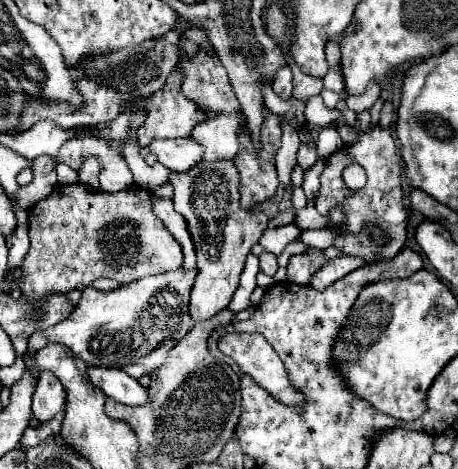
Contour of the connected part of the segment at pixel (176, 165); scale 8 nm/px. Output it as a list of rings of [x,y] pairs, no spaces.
[[[187,137],[187,139],[155,139],[147,147],[151,153],[157,155],[159,163],[163,163],[165,167],[169,167],[175,173],[191,171],[203,155],[203,149],[199,149],[199,145],[195,145],[193,137]]]

